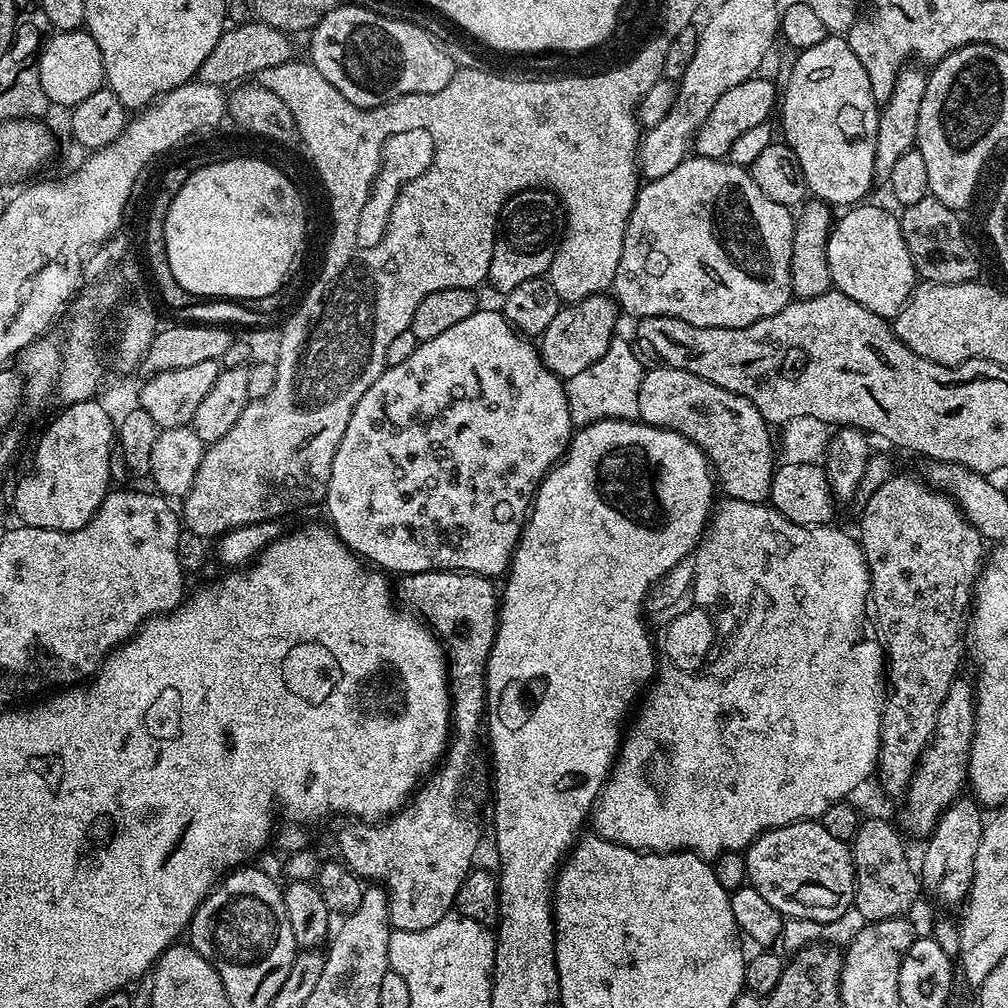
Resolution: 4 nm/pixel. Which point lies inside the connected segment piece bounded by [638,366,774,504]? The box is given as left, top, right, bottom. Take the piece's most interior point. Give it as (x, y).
(734, 437)

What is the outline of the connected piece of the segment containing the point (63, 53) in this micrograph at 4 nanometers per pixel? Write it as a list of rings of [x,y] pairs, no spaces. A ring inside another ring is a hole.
[[[77,30],[75,32],[57,31],[55,35],[49,39],[48,45],[40,52],[40,85],[46,94],[49,105],[65,110],[75,108],[78,102],[90,98],[90,94],[94,94],[100,88],[105,87],[104,63],[102,62],[102,50],[98,50],[98,42],[94,42],[94,38],[86,30]]]

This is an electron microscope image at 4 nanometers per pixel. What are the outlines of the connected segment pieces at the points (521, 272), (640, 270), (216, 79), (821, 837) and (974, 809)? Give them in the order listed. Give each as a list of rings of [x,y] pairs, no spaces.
[[[530,188],[512,196],[505,202],[494,229],[487,283],[493,284],[500,294],[507,294],[514,286],[522,286],[522,282],[543,277],[554,262],[564,225],[564,207],[555,192]]]
[[[689,155],[670,174],[656,179],[649,179],[636,193],[636,205],[628,219],[622,242],[622,258],[618,262],[618,270],[612,279],[611,291],[621,313],[629,312],[632,318],[645,316],[673,316],[682,318],[682,322],[690,322],[699,328],[745,328],[770,314],[778,314],[793,299],[790,286],[790,254],[794,246],[794,230],[796,221],[794,212],[787,204],[773,202],[766,198],[762,190],[758,190],[758,182],[754,182],[751,171],[747,167],[733,164],[727,159],[711,160],[705,156]]]
[[[253,20],[234,28],[225,29],[214,49],[206,56],[197,72],[196,78],[206,85],[230,86],[259,75],[270,66],[285,64],[293,59],[291,37],[261,20]]]
[[[796,820],[792,824],[787,824],[781,828],[772,828],[769,832],[764,832],[748,845],[744,852],[744,861],[746,862],[746,870],[748,871],[747,883],[754,890],[758,890],[758,894],[762,894],[762,898],[766,898],[766,902],[770,902],[770,906],[774,906],[774,910],[778,910],[780,915],[785,918],[809,920],[810,922],[834,922],[834,918],[842,918],[842,914],[846,914],[846,910],[855,905],[856,871],[854,870],[854,862],[852,861],[852,849],[845,841],[833,838],[816,820]]]
[[[956,799],[937,818],[936,827],[926,840],[928,845],[924,848],[924,861],[918,864],[918,876],[922,881],[923,891],[929,892],[940,904],[963,905],[971,890],[974,862],[986,820],[985,817],[980,817],[981,805],[975,799],[967,799]]]

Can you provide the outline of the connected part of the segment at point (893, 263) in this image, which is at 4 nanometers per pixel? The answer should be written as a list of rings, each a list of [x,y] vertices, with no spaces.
[[[861,202],[849,207],[844,217],[837,219],[832,225],[832,232],[828,235],[826,258],[830,262],[830,278],[832,287],[837,292],[846,294],[846,298],[854,298],[858,306],[866,306],[874,314],[885,318],[895,318],[900,307],[910,298],[912,289],[918,283],[914,270],[914,262],[910,258],[910,250],[906,250],[906,238],[902,238],[900,221],[895,215],[891,216],[884,208],[876,204]]]

